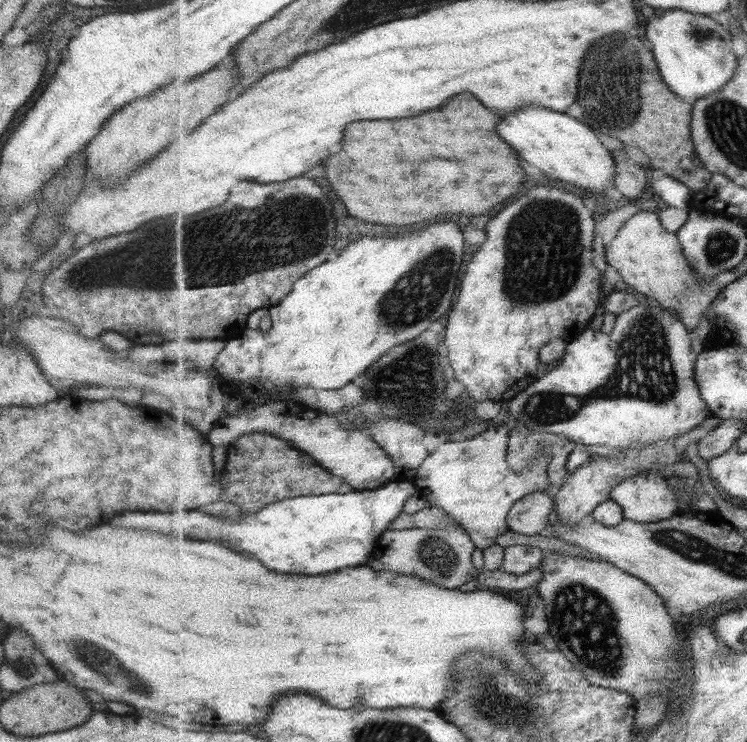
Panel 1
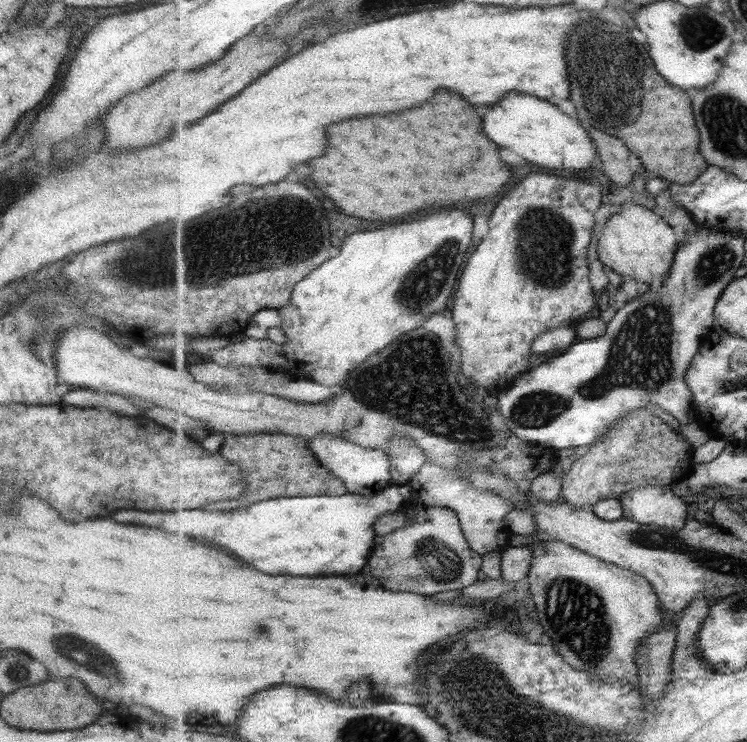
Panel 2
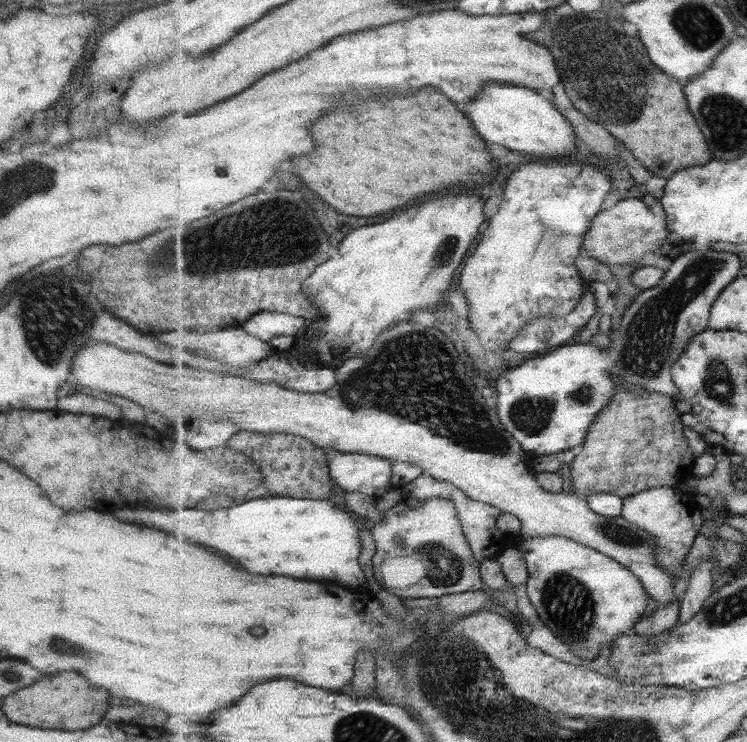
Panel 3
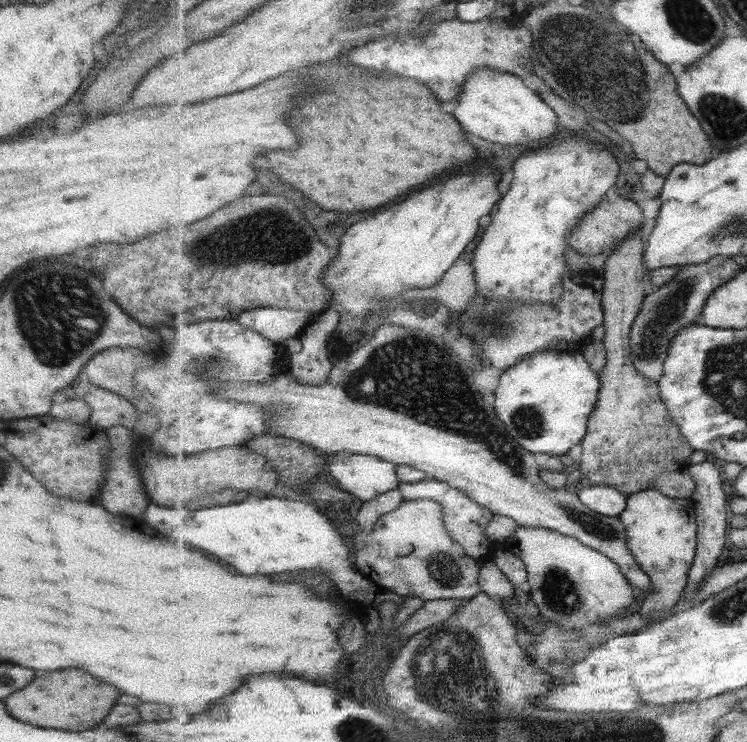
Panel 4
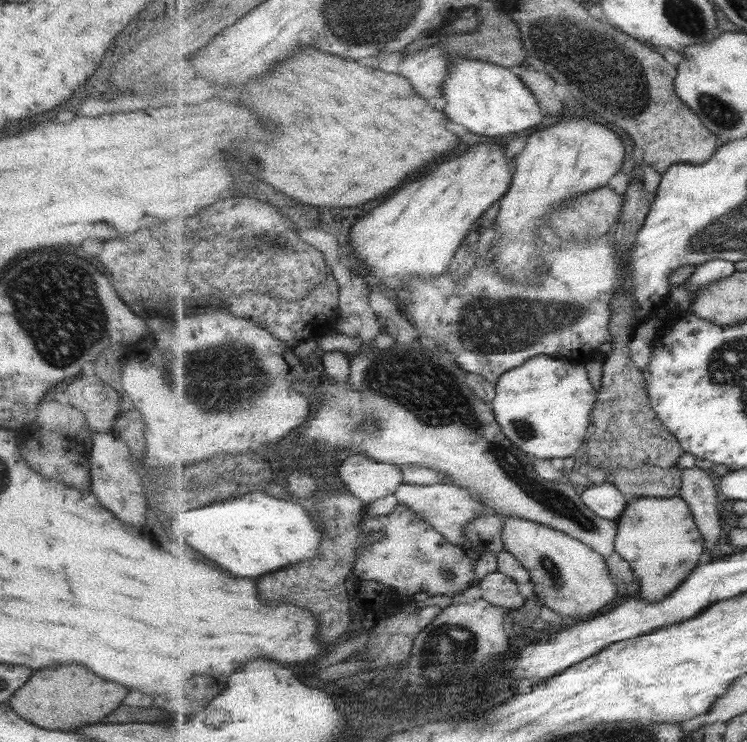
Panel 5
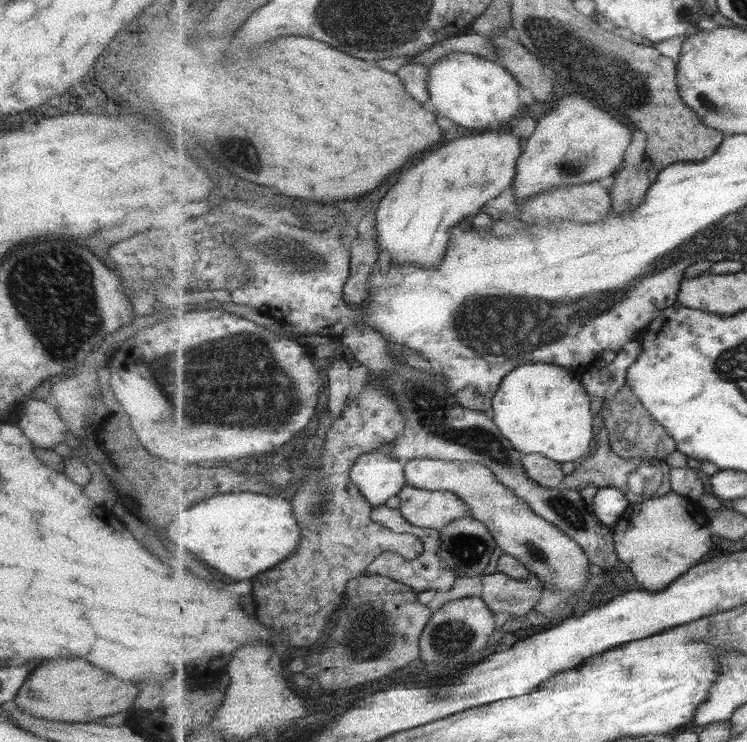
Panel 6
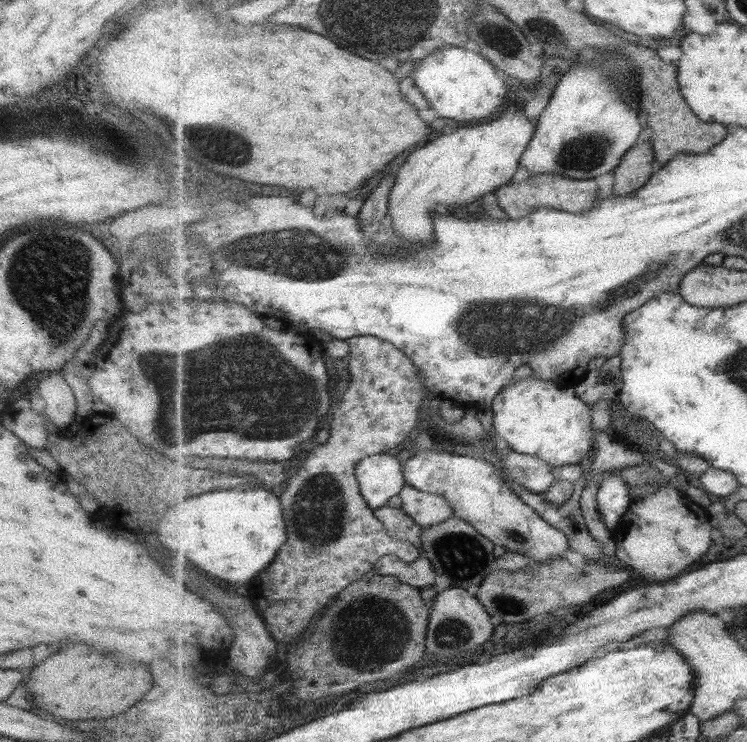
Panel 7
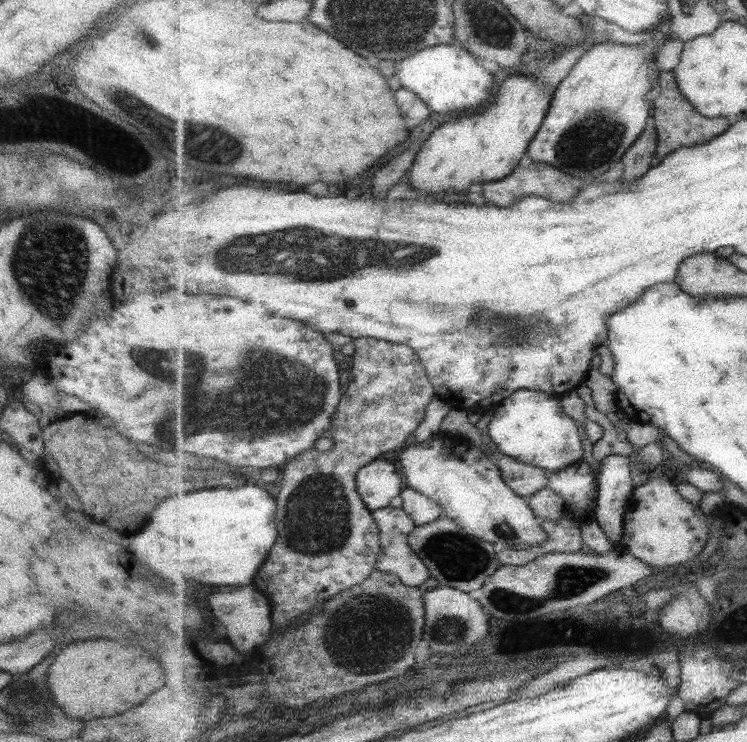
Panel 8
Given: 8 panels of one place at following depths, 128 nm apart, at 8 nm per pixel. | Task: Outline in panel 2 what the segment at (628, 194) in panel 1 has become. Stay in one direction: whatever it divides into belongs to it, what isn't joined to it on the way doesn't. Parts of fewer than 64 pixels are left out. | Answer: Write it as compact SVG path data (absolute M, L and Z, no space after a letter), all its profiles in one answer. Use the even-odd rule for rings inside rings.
M588 127L591 138L598 144L598 152L602 161L602 170L619 186L628 186L634 181L636 172L629 171L631 152L623 140L601 132L597 128Z

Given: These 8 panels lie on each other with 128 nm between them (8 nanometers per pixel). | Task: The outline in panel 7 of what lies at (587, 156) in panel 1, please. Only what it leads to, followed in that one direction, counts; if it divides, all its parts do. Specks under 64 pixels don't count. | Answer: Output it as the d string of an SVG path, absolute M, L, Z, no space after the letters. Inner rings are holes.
M445 46L418 61L413 78L440 117L459 118L461 124L483 122L491 114L499 114L507 102L509 86L497 67L473 46Z

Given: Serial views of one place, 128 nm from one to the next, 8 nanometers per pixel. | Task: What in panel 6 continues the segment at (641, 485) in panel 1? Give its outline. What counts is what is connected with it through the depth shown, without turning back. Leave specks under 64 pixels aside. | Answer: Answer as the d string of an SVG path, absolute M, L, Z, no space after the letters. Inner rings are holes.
M673 490L663 498L631 503L613 530L618 557L633 572L641 588L649 592L671 586L697 566L713 546L713 532L701 505Z

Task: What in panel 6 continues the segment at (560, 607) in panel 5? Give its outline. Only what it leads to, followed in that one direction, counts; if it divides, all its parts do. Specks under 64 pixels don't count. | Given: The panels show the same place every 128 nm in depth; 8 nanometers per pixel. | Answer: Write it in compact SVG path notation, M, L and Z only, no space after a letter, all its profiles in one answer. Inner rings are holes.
M421 459L409 461L404 465L404 471L406 472L407 485L428 491L451 491L458 494L460 499L470 506L470 516L487 525L503 552L520 560L550 591L568 590L568 592L579 594L581 590L587 588L592 562L583 547L561 528L535 514L535 511L524 500L521 500L510 488L507 488L507 485L498 481L495 473L489 467L477 462Z

